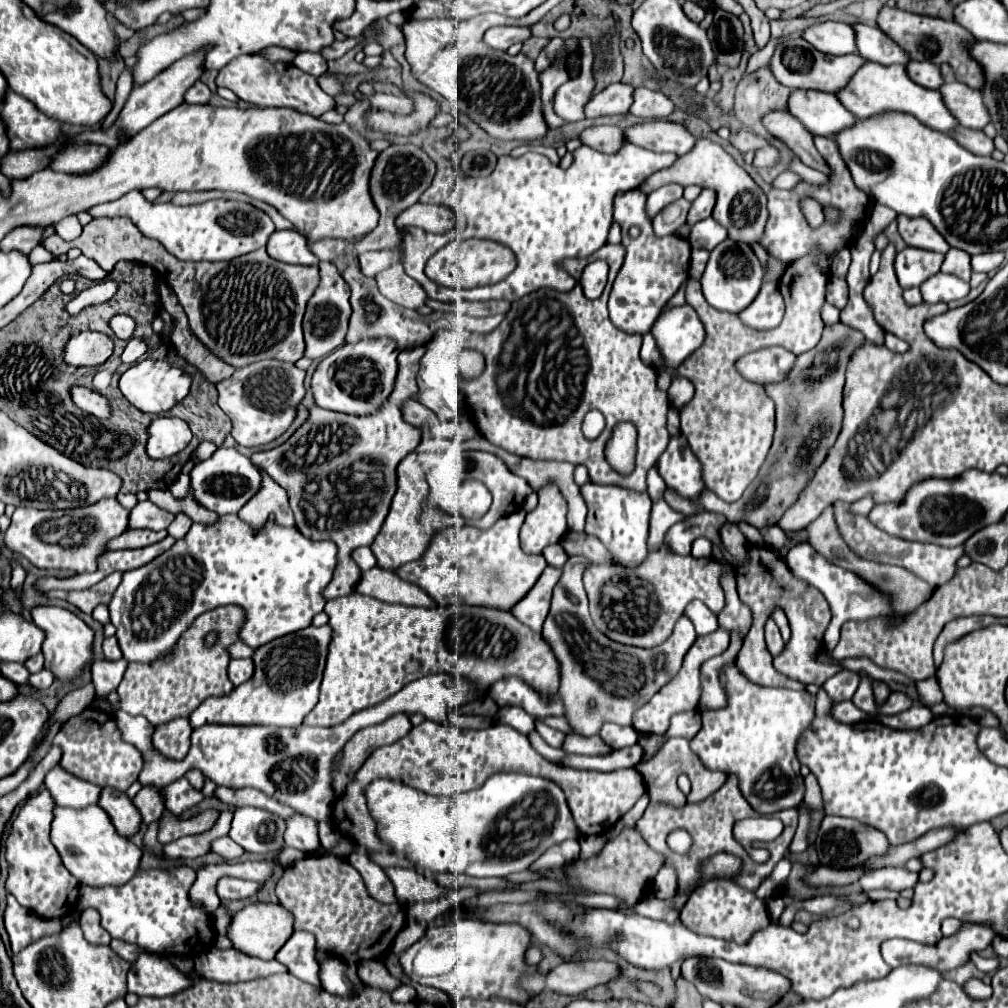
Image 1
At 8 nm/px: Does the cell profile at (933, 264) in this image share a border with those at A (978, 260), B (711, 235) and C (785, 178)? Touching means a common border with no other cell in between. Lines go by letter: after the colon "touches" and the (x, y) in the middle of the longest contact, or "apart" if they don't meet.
A: apart
B: apart
C: apart

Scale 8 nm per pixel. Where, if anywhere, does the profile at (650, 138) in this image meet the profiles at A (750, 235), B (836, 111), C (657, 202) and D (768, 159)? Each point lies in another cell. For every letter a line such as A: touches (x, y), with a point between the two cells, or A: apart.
A: touches (689, 150)
B: apart
C: apart
D: apart

